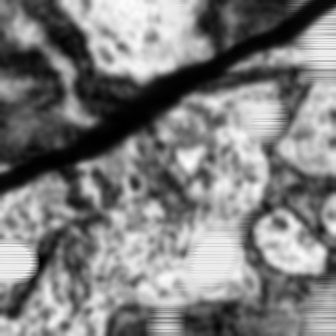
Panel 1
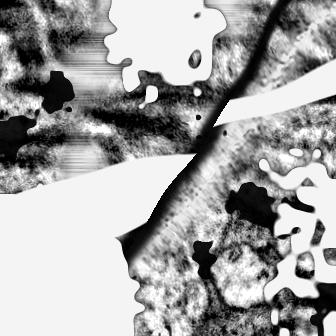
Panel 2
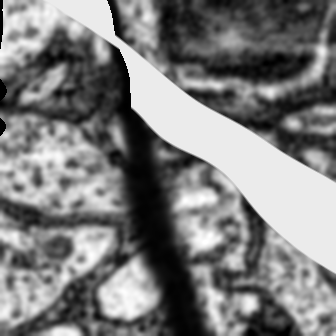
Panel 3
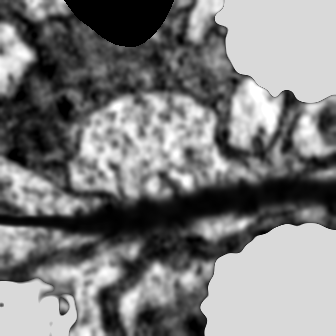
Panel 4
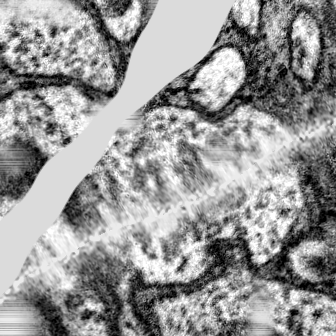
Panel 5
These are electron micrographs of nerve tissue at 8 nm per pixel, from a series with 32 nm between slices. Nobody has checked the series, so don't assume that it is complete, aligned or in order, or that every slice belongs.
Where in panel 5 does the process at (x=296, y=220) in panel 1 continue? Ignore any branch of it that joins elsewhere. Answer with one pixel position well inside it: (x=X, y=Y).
(x=223, y=73)

